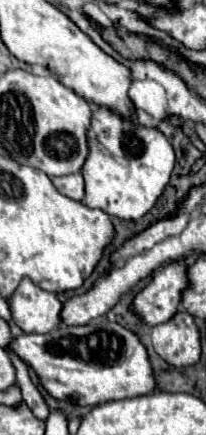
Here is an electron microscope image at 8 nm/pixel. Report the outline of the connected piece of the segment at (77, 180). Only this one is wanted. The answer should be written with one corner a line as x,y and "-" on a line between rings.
67,174
61,178
53,178
53,184
61,194
65,194
73,200
81,202
85,196
85,182
83,182
81,174

